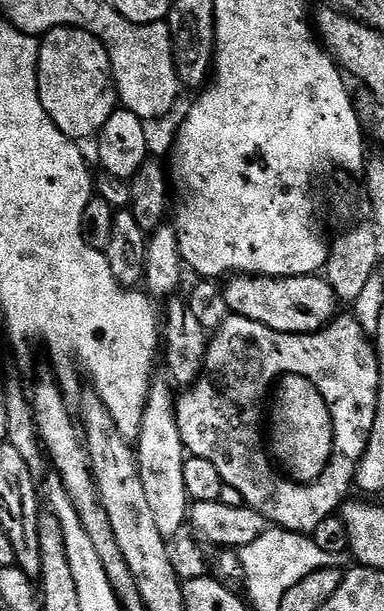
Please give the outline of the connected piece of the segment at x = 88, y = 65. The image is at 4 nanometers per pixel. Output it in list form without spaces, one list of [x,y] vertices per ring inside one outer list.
[[[59,25],[57,29],[41,34],[38,90],[40,103],[44,103],[44,111],[48,111],[52,123],[79,143],[85,142],[85,137],[97,138],[119,104],[114,72],[104,43],[87,29],[71,29],[68,25]]]

